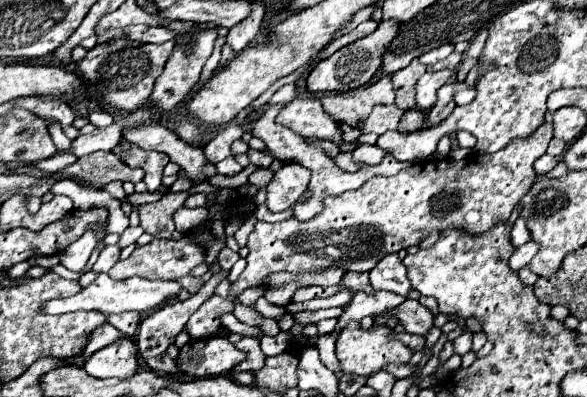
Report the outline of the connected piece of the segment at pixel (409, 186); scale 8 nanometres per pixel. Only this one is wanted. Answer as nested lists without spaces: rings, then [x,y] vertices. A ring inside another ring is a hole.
[[[544,122],[528,140],[514,140],[508,148],[502,148],[496,154],[474,154],[462,162],[450,162],[448,168],[440,170],[440,160],[428,158],[420,160],[414,166],[400,170],[396,176],[384,178],[376,176],[368,182],[364,182],[354,192],[344,192],[340,196],[328,196],[324,200],[322,212],[318,212],[314,218],[300,222],[298,218],[290,218],[286,222],[278,224],[266,224],[258,222],[256,230],[248,238],[250,254],[246,256],[246,270],[238,276],[236,282],[230,284],[230,292],[226,298],[214,294],[208,302],[204,302],[188,320],[186,328],[188,334],[196,338],[208,338],[214,336],[222,328],[222,314],[228,314],[234,310],[234,300],[248,288],[262,286],[262,280],[274,272],[308,272],[308,270],[324,270],[330,266],[342,268],[344,272],[370,272],[376,262],[380,262],[386,254],[396,254],[402,248],[410,248],[418,244],[422,238],[426,238],[432,230],[442,232],[444,228],[468,228],[470,232],[486,232],[488,228],[496,224],[508,222],[514,206],[520,202],[520,198],[528,192],[528,188],[534,182],[534,162],[546,154],[546,148],[550,140],[554,138],[554,126],[552,122]]]

